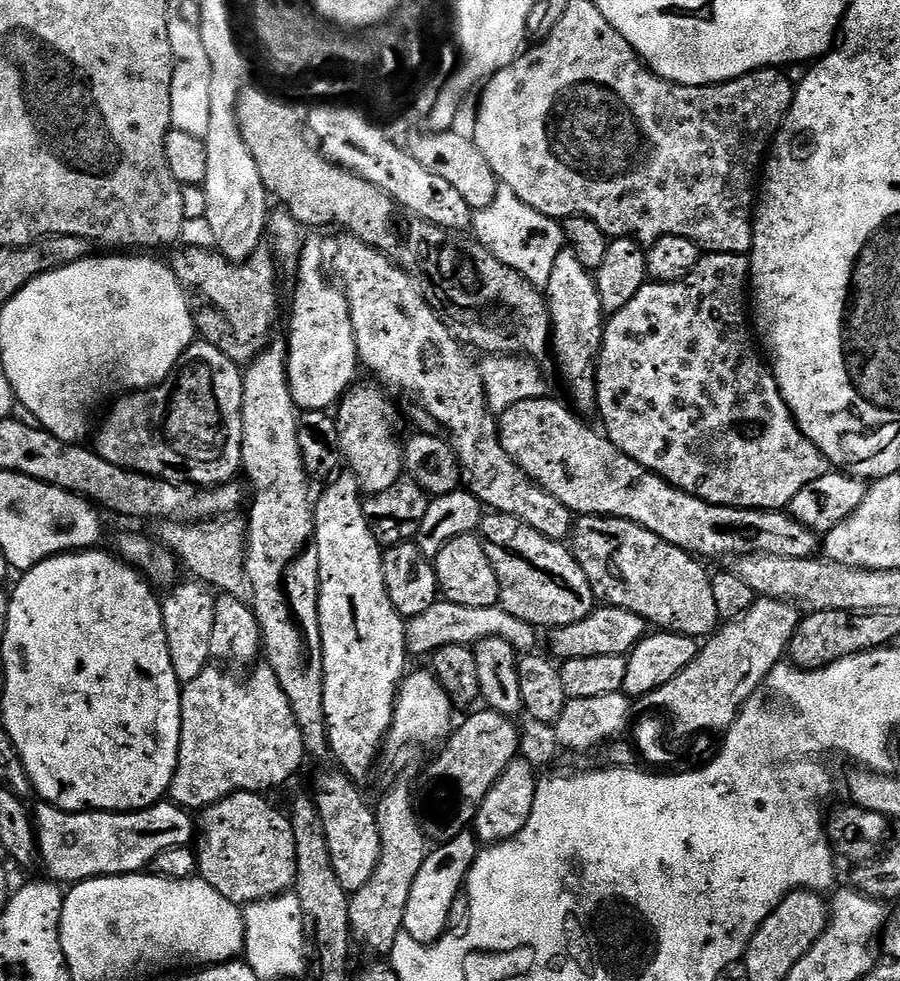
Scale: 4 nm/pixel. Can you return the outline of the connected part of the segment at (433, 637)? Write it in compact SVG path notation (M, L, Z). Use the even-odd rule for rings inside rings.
M443 598L437 599L436 604L430 606L430 610L426 610L426 614L411 617L407 621L404 633L409 653L413 657L424 656L424 658L431 657L432 653L438 651L442 646L451 644L471 646L477 644L482 638L490 637L506 638L506 642L510 642L510 646L514 646L517 653L528 654L535 649L532 647L535 646L536 636L538 636L537 629L533 628L531 624L514 618L514 614L510 614L505 608L458 606Z

